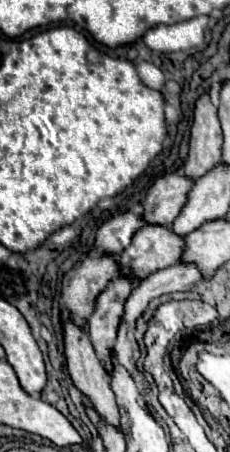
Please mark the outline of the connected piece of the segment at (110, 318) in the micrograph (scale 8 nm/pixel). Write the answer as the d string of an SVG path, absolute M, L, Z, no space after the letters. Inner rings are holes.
M110 281L106 289L98 295L98 305L88 321L88 333L98 357L104 361L106 371L112 369L110 365L110 349L114 347L116 333L122 321L126 297L130 297L130 289L134 289L138 281Z

